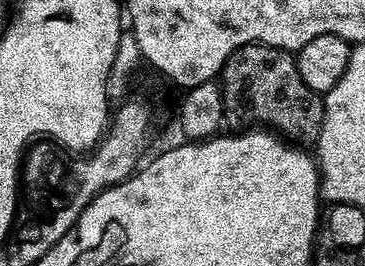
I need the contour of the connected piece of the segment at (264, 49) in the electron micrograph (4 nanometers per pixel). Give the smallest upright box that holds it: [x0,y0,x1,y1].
[220,44,326,146]

